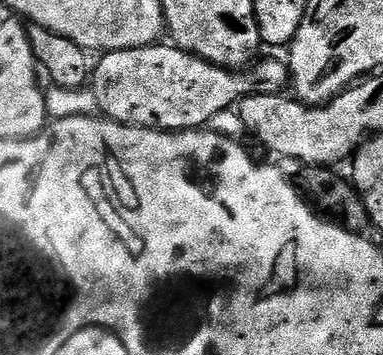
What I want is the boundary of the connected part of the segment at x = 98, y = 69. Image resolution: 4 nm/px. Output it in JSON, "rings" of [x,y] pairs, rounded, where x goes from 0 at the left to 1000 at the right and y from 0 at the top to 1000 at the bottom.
{"rings":[[[441,118],[386,124],[371,135],[334,135],[277,146],[251,172],[238,203],[238,245],[261,324],[355,361],[415,361],[423,372],[483,372],[493,361],[535,361],[561,321],[606,307],[640,270],[663,259],[742,262],[760,237],[752,177],[734,169],[674,166],[637,197],[577,192],[530,161],[509,158]]]}

